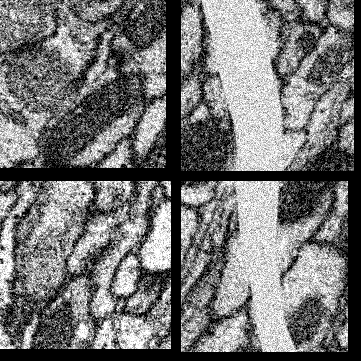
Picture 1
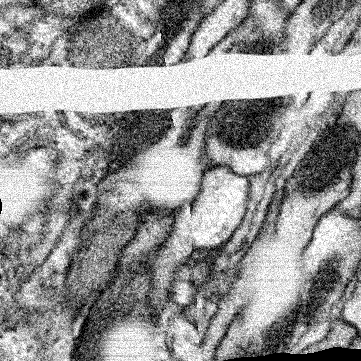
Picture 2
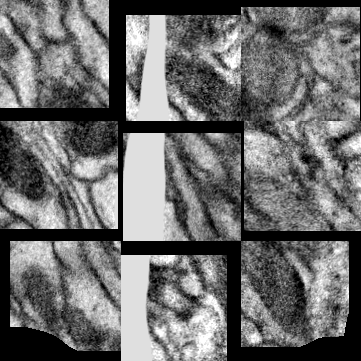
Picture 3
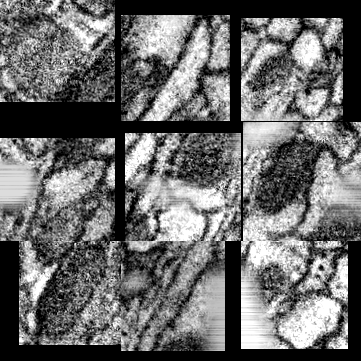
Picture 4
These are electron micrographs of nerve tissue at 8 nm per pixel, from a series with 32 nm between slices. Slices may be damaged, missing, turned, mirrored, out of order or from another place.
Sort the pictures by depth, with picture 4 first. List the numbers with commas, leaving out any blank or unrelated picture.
4, 3, 2, 1

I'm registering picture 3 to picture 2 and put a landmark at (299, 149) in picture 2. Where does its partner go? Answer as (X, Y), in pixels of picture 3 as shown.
(41, 155)

